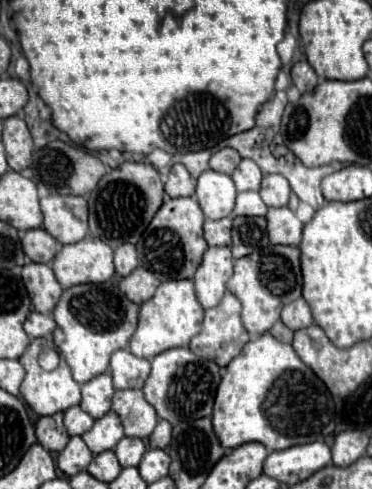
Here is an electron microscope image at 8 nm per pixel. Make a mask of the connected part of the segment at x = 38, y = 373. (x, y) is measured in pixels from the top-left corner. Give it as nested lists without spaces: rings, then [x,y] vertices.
[[[33,339],[31,345],[25,349],[25,353],[19,357],[19,363],[25,367],[25,379],[21,383],[20,396],[26,405],[29,405],[37,415],[53,415],[59,411],[67,411],[73,405],[79,405],[81,401],[81,387],[73,381],[71,369],[67,361],[61,357],[61,363],[55,371],[43,371],[37,363],[37,355],[41,347],[47,345],[47,339]]]

